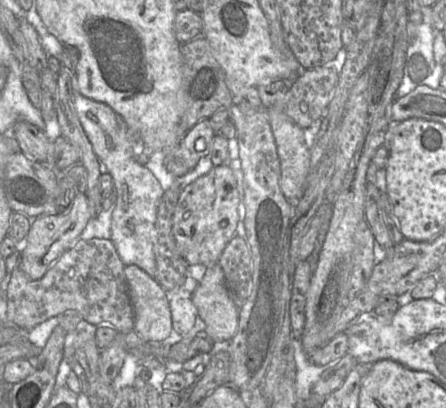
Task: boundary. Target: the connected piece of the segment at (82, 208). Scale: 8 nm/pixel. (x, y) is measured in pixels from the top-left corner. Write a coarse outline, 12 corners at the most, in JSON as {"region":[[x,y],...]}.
{"region":[[86,193],[70,209],[31,219],[17,244],[19,268],[42,278],[81,238],[89,219]]}

